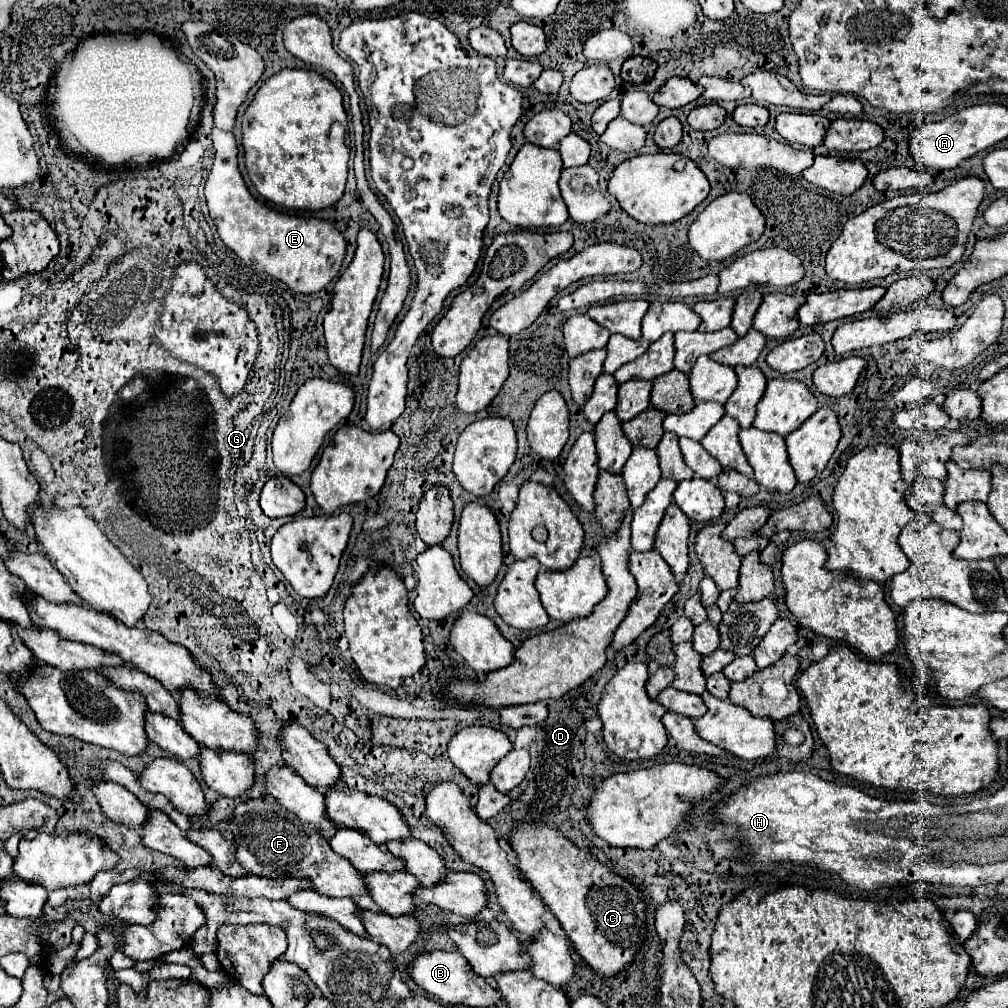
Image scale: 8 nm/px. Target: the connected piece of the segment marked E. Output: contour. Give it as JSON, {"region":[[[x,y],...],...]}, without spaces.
{"region":[[[212,128],[212,144],[216,156],[204,186],[204,196],[210,218],[214,220],[224,244],[246,264],[254,268],[262,266],[262,270],[286,282],[298,294],[314,294],[326,288],[326,284],[338,276],[346,254],[342,232],[326,220],[280,214],[258,202],[240,176],[234,134]]]}

